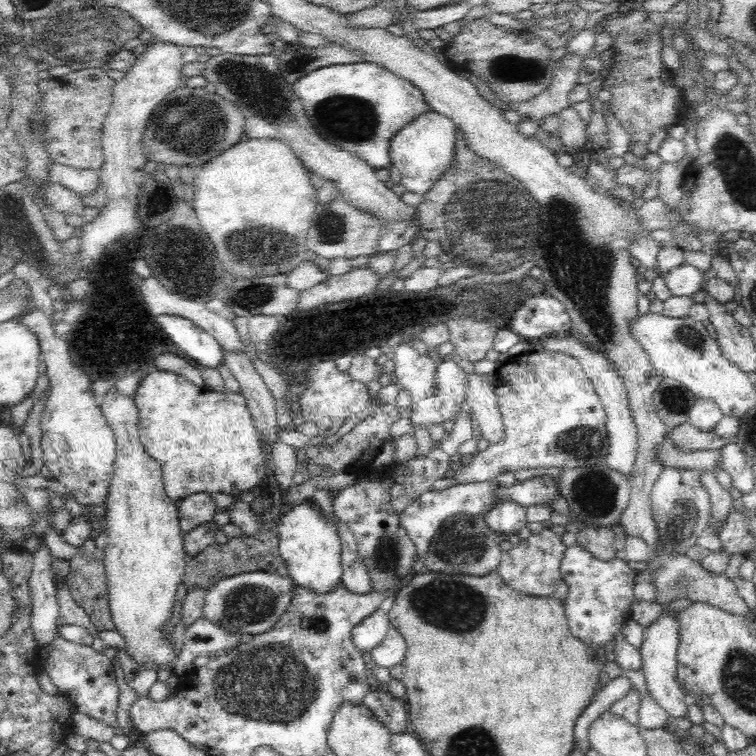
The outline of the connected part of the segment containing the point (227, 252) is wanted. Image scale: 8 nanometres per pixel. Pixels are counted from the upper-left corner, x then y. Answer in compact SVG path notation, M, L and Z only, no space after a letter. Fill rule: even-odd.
M246 140L246 142L238 142L236 146L228 148L220 156L212 158L210 162L206 162L204 166L195 168L193 192L193 207L197 217L200 218L200 224L204 228L204 232L210 236L212 244L216 246L216 252L220 254L220 259L224 262L228 278L248 278L254 275L277 275L288 274L293 267L300 266L305 258L308 258L308 249L306 248L306 240L311 225L312 215L315 214L319 197L314 190L314 186L310 184L310 178L306 174L306 168L302 166L300 158L294 156L292 148L280 140Z

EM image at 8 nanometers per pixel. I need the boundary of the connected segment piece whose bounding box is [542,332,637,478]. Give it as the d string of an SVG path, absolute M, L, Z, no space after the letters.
M574 332L568 333L566 336L562 337L543 338L542 346L544 346L547 351L563 352L568 356L572 355L578 362L580 362L585 376L590 378L596 393L600 395L600 400L606 411L605 423L609 451L604 463L611 469L622 473L622 475L627 478L627 476L630 476L633 462L635 461L635 454L637 451L637 430L629 407L630 402L627 395L627 389L625 388L620 375L612 369L612 363L608 361L606 355L588 347L582 339L578 338L578 336L574 336Z

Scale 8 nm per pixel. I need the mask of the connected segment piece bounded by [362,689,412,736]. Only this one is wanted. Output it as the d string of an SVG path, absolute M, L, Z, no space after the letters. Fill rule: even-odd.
M368 689L362 704L366 705L373 716L376 716L376 719L388 728L390 736L412 732L408 723L406 702L380 689L374 691Z

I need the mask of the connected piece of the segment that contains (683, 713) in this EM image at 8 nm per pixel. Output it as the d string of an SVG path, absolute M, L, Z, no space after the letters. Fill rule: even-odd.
M677 599L672 603L664 605L666 612L656 620L656 623L650 624L645 628L644 641L641 647L642 652L642 672L644 683L650 696L662 707L665 708L669 716L675 717L676 721L680 718L688 719L688 708L684 703L684 693L677 686L676 666L677 666L677 648L680 645L677 632L677 621L673 618L673 608L676 602L682 602L684 599Z

